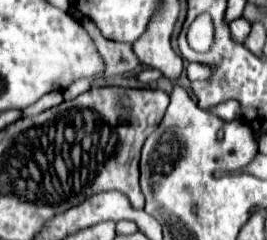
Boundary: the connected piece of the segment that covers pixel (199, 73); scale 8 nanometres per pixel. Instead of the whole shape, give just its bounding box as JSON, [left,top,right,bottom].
[187,63,213,81]

